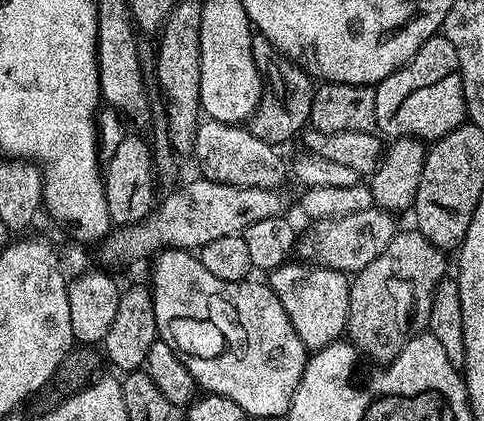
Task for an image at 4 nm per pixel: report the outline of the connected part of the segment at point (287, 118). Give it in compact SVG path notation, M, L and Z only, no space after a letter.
M263 40L260 43L257 46L258 53L263 55L270 52L271 55L261 62L262 69L265 71L265 89L259 108L250 119L249 129L253 136L279 148L282 147L282 142L289 141L295 133L296 137L310 123L316 83L306 70L302 70L290 58L272 52L273 47L270 42Z

